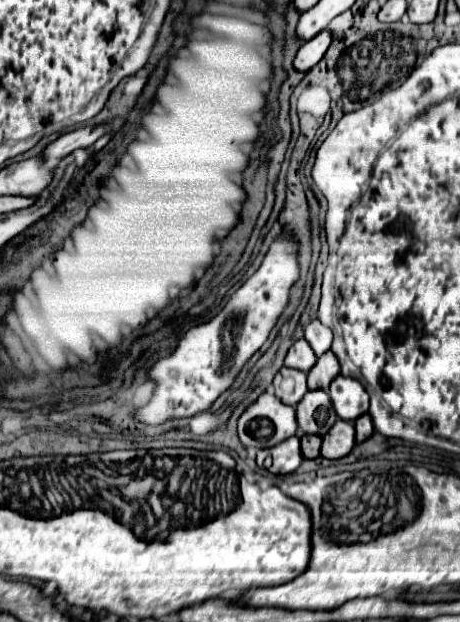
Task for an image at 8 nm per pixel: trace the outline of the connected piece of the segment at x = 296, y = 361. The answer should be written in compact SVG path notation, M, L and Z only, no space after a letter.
M304 338L296 340L292 344L292 348L288 350L286 354L286 362L284 362L288 368L298 368L298 370L304 370L308 372L314 364L316 364L316 354L312 350L312 346L308 346L308 342Z

